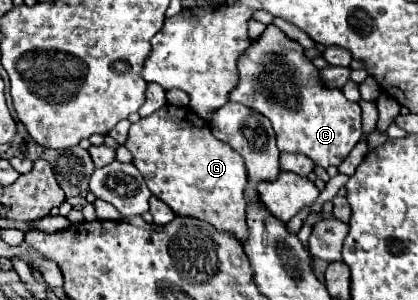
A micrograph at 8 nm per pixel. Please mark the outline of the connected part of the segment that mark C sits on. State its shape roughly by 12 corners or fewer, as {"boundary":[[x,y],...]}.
{"boundary":[[277,26],[237,60],[229,100],[269,118],[281,152],[339,166],[359,104],[321,82]]}

